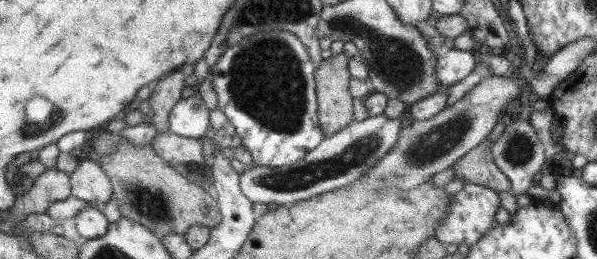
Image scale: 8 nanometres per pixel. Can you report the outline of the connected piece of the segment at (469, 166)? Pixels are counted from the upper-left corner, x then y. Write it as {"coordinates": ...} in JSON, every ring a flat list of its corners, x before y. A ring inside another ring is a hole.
{"coordinates":[[489,141,481,142,476,147,456,159,451,165,453,177,463,183,478,184,497,191,510,192,508,178,494,163]]}

